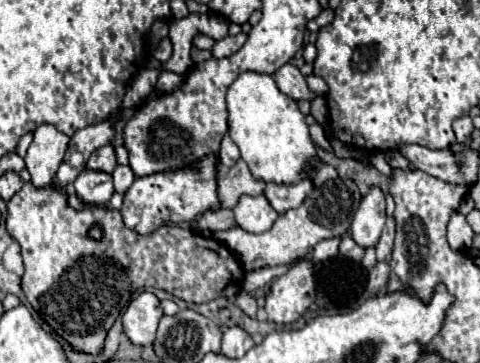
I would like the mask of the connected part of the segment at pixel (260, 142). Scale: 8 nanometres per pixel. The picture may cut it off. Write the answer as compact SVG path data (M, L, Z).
M254 72L240 74L228 88L226 100L230 112L230 138L240 148L242 160L248 164L256 180L296 184L312 172L312 162L318 156L316 146L308 134L304 114L290 96L278 90L272 76Z

